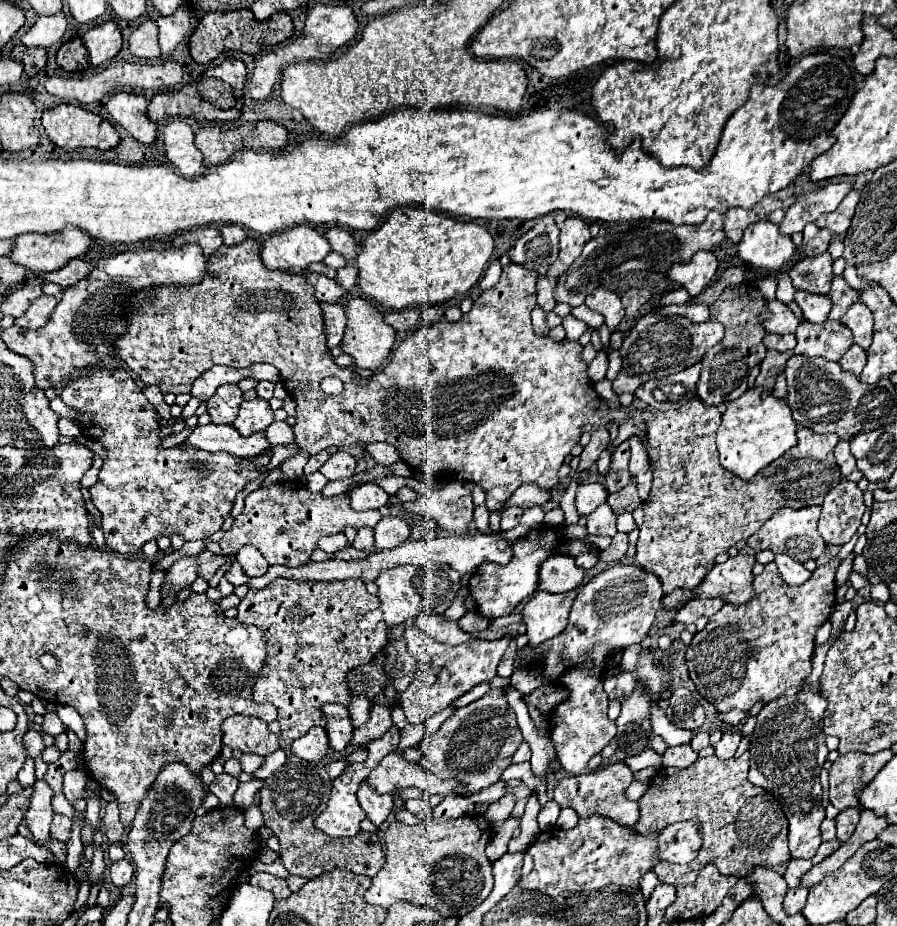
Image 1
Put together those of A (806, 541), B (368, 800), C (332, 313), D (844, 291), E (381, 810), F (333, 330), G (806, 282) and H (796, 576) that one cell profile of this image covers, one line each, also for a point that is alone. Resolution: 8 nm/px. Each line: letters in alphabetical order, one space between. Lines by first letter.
A
B E
C F
D
G
H

